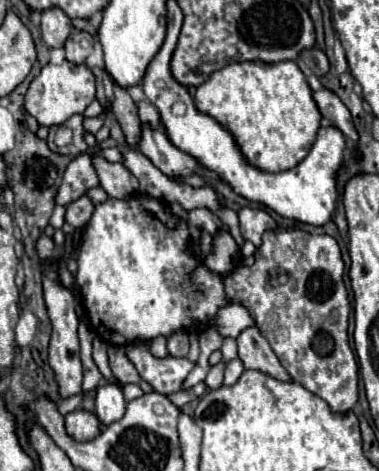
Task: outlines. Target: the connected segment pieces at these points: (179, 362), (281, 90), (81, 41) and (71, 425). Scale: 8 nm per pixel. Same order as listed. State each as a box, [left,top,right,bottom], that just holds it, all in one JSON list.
[[127,346,193,394],[193,62,321,172],[65,32,93,64],[65,410,101,442]]

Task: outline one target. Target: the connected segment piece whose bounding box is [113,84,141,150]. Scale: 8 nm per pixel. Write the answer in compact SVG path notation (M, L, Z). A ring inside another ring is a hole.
M115 84L113 114L115 114L119 126L121 126L123 134L125 134L127 146L135 150L139 146L139 128L141 128L141 122L139 122L139 116L137 116L137 106L131 100L129 92L125 88L119 88L117 84Z

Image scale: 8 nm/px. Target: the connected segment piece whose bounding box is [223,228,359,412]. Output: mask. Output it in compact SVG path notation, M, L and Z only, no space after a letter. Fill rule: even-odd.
M299 228L267 230L261 236L261 246L255 250L253 258L255 262L251 266L239 264L235 270L223 276L227 298L249 310L255 326L267 338L279 362L295 382L303 384L309 392L323 398L333 408L333 412L351 410L357 404L359 396L359 366L349 346L347 324L351 304L349 292L343 282L345 262L341 258L337 240L327 234L309 234Z

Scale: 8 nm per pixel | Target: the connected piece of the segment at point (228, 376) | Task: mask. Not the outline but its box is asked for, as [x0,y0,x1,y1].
[223,358,243,386]

